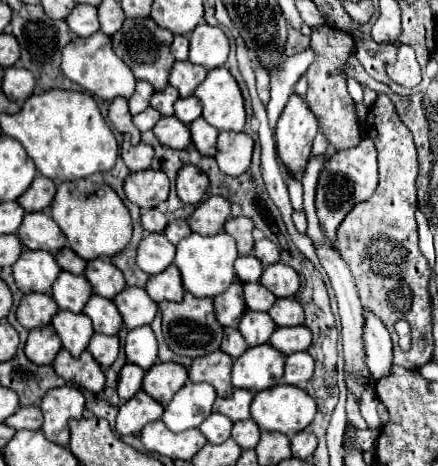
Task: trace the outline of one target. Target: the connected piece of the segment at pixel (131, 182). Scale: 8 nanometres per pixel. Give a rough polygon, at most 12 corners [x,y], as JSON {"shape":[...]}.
{"shape":[[161,170],[131,172],[125,196],[153,208],[169,196]]}

